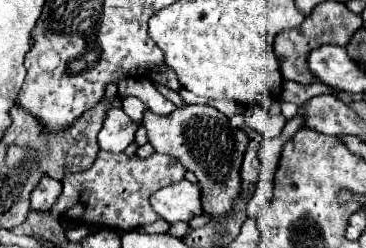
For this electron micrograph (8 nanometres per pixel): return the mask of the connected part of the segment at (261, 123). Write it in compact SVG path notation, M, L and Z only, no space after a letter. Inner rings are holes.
M275 101L273 107L261 109L259 105L245 109L245 125L261 131L263 137L279 137L283 131L283 115L281 115L281 103Z

